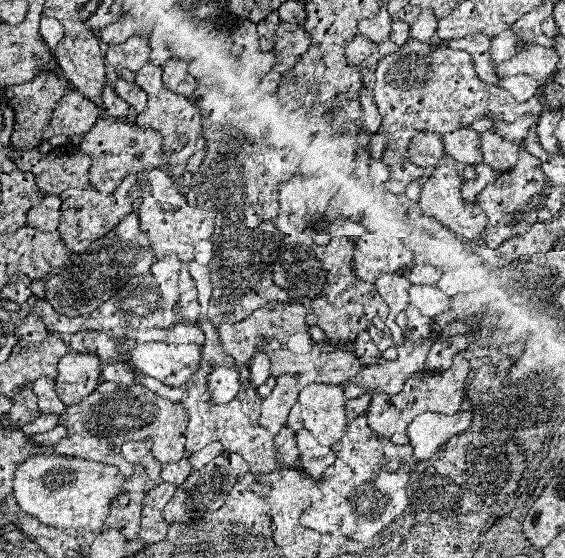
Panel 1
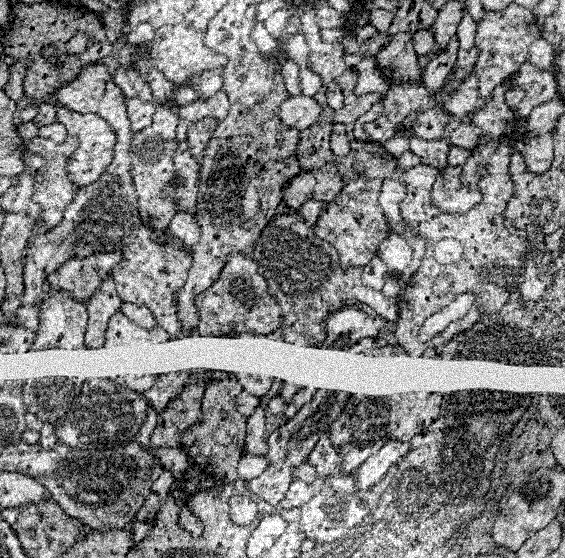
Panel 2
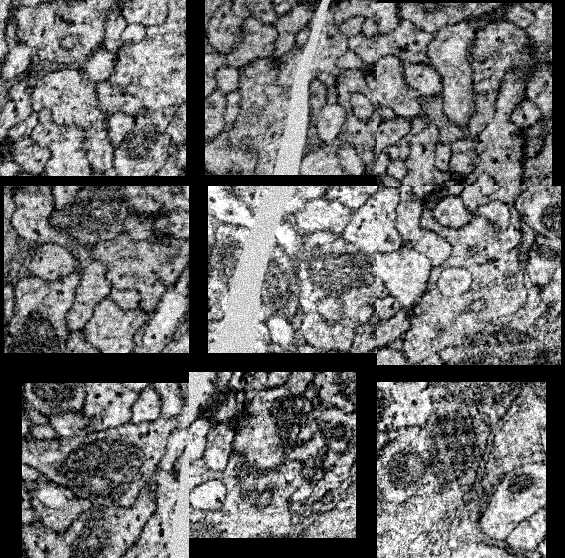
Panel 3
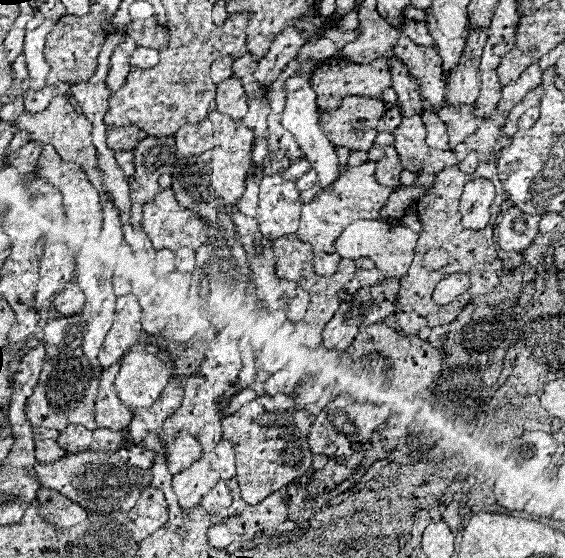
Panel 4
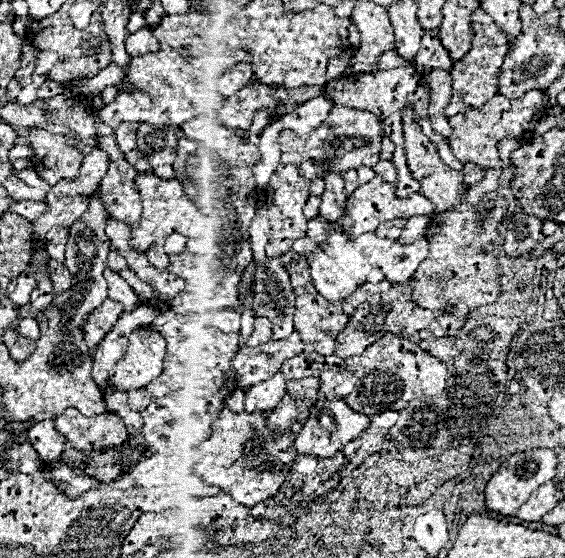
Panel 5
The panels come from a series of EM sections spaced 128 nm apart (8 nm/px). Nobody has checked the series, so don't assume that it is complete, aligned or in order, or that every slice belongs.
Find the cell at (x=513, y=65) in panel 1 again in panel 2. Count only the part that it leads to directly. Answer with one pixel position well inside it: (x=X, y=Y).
(x=503, y=37)

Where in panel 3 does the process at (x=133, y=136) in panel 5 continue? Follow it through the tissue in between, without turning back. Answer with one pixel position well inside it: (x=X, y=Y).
(x=112, y=103)

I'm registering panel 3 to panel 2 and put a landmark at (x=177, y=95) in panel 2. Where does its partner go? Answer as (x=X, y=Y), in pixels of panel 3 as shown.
(x=163, y=98)

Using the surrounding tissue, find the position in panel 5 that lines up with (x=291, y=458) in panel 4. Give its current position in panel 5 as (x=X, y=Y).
(x=284, y=466)

